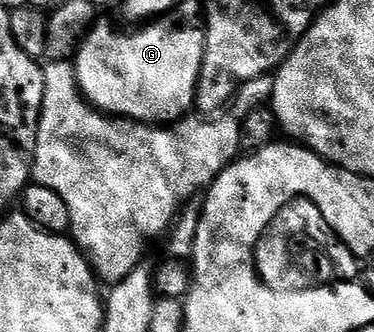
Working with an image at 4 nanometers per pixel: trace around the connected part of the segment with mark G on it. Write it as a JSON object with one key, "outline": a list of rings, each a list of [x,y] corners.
{"outline":[[[173,18],[143,25],[146,27],[134,35],[121,34],[101,24],[87,33],[76,51],[76,86],[94,110],[106,116],[121,116],[134,124],[173,124],[195,109],[198,77],[206,51],[206,32],[201,25],[193,26],[182,18]]]}

